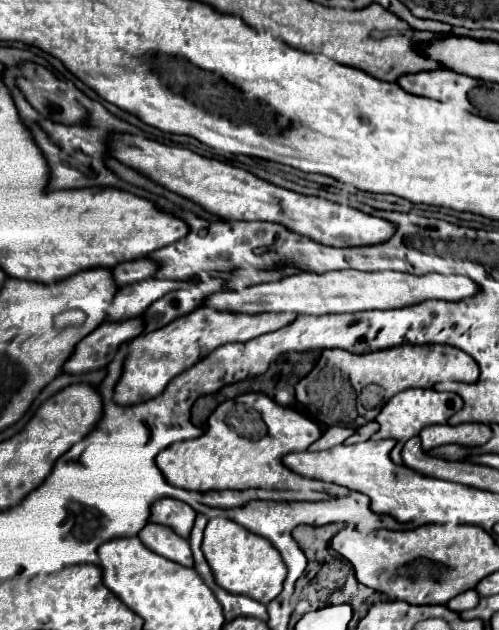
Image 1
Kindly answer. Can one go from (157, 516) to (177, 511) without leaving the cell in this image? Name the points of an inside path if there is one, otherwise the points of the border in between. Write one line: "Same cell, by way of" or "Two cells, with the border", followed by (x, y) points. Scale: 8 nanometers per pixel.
Same cell, by way of (171, 504)

